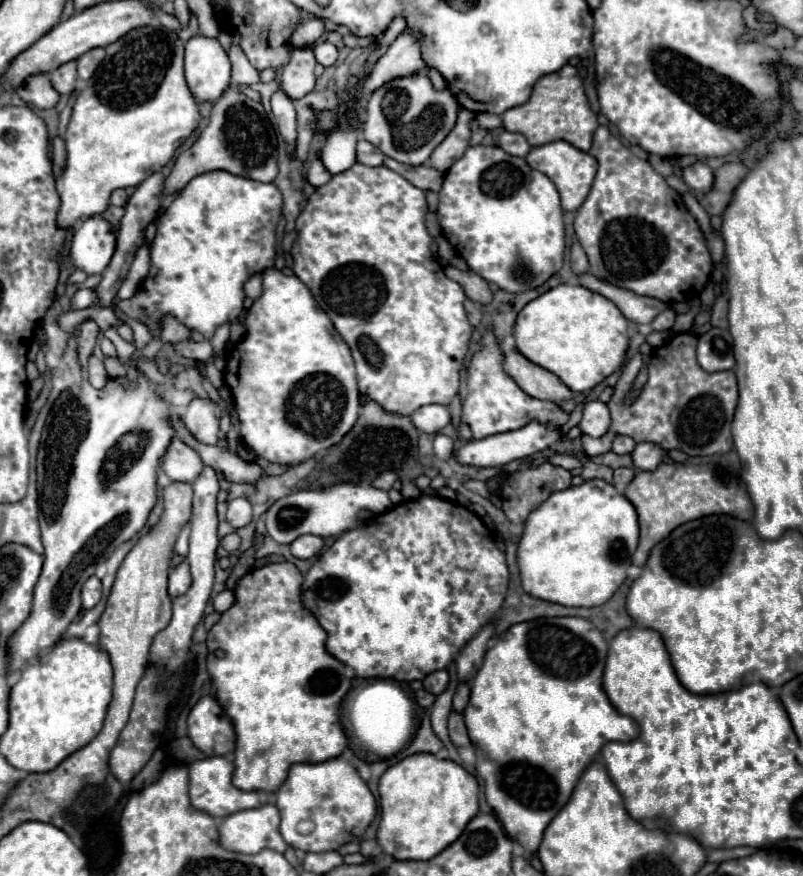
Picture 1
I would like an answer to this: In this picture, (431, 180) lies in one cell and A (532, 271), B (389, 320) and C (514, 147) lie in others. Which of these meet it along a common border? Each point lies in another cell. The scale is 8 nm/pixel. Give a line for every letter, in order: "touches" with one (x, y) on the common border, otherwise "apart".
A: touches (441, 183)
B: touches (404, 177)
C: apart

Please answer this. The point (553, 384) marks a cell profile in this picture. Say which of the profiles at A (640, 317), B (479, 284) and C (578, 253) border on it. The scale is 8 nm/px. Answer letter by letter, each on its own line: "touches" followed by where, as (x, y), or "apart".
A: apart
B: apart
C: apart

